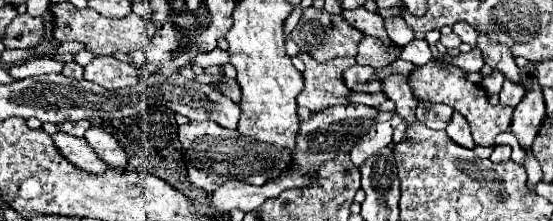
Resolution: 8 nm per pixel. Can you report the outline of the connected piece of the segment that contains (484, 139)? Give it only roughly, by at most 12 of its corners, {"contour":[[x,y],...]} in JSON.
{"contour":[[428,62],[410,74],[418,100],[447,104],[494,146],[514,110],[492,106],[456,66]]}

